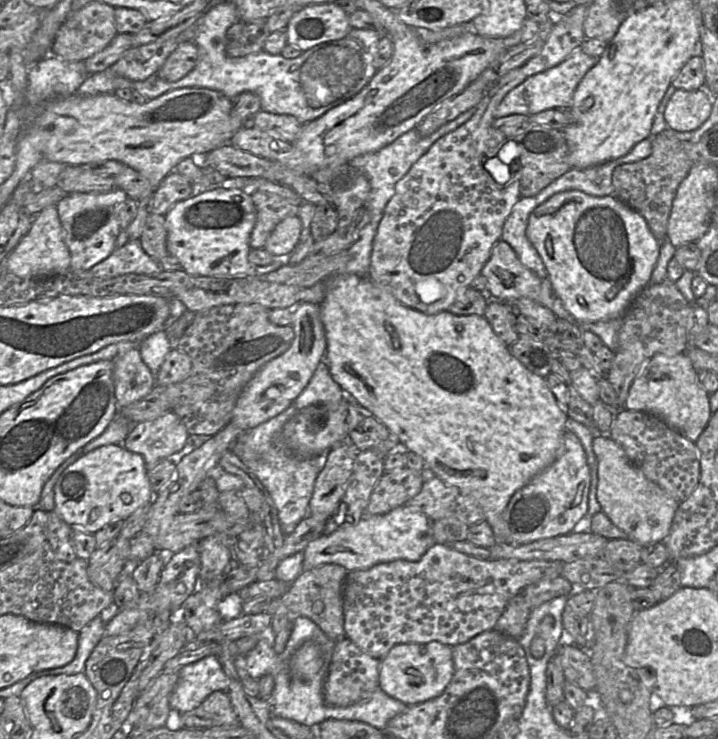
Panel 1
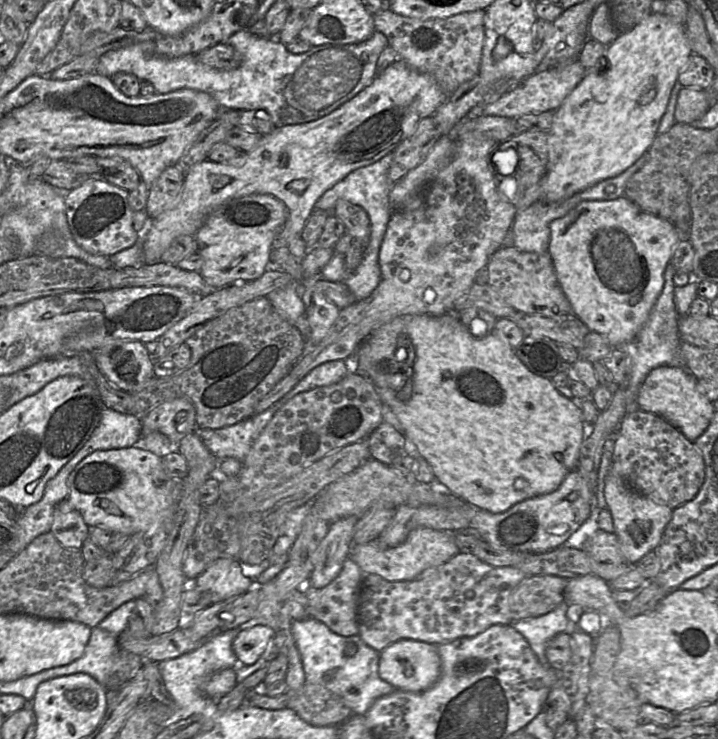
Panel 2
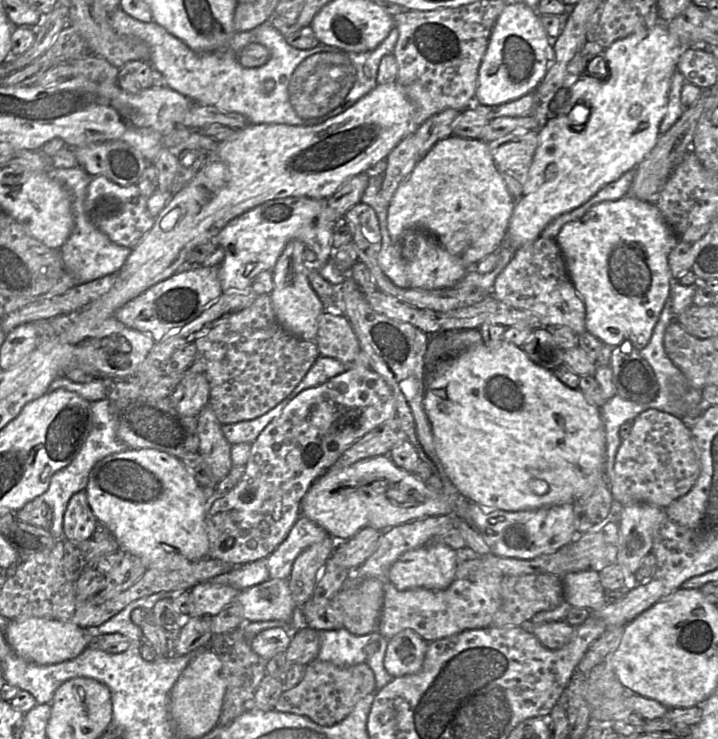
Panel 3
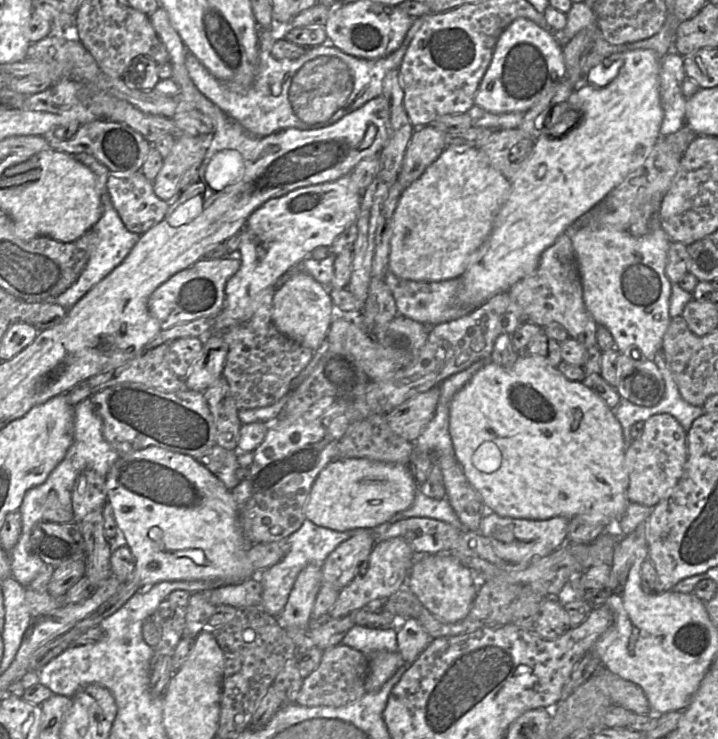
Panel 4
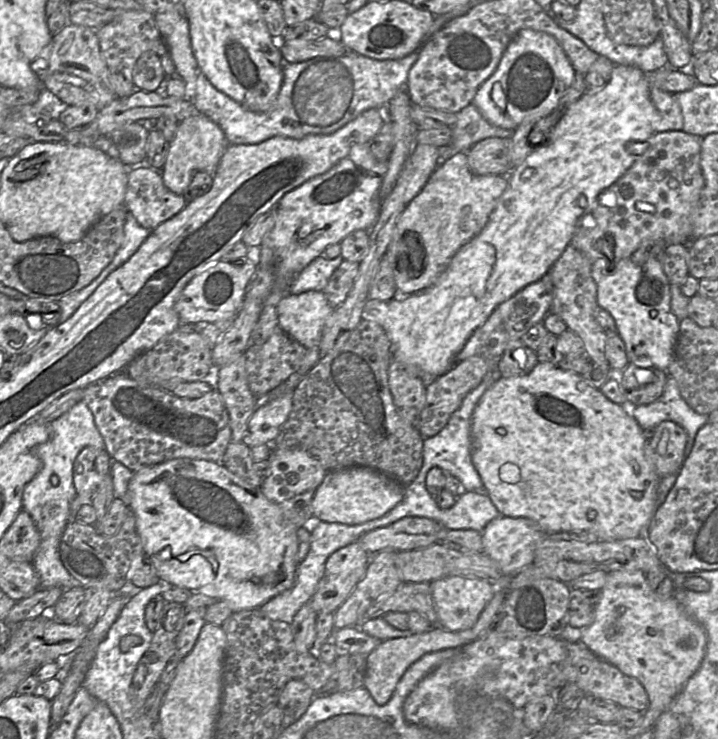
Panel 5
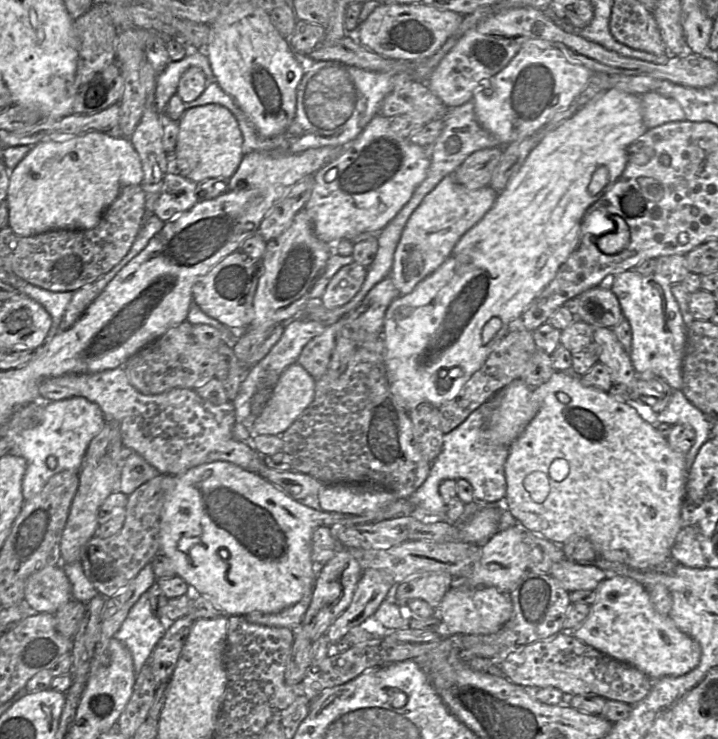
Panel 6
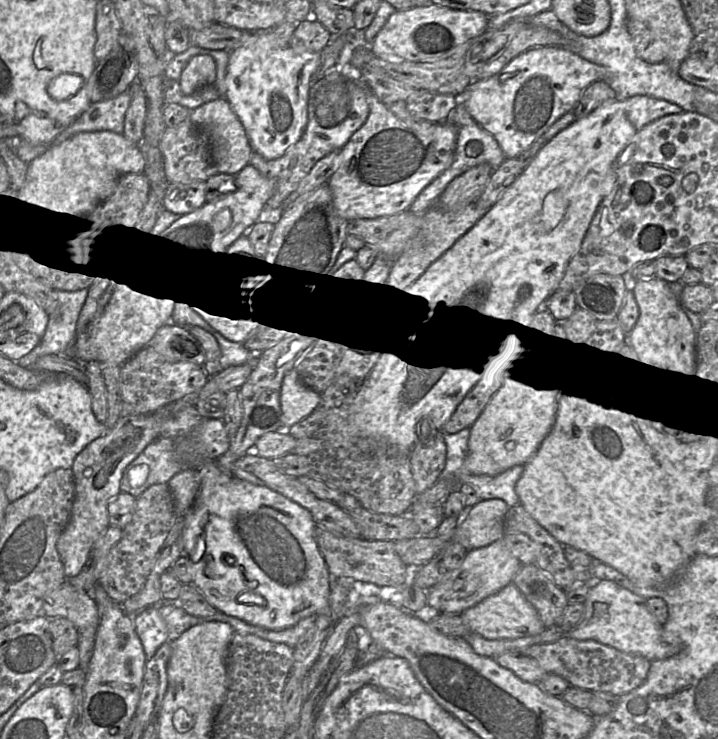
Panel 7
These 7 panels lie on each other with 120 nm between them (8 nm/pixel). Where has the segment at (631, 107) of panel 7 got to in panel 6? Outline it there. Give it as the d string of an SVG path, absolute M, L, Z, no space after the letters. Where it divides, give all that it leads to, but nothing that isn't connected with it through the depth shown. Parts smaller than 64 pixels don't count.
M656 91L646 92L640 97L643 121L647 129L667 122L685 120L685 114L676 100Z

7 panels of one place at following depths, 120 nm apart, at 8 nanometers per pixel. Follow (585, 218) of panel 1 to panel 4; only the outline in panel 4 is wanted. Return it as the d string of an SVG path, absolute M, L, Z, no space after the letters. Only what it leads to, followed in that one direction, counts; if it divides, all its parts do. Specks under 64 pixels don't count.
M585 224L571 237L571 241L581 277L584 304L595 322L610 331L619 354L635 361L653 361L655 354L662 350L663 337L671 320L672 283L665 272L671 243L667 233L659 228L642 236L633 236L629 231L612 225Z

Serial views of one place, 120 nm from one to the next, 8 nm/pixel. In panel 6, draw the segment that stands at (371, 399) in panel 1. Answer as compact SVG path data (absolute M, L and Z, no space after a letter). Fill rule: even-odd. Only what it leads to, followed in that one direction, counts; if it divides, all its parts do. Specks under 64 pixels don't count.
M556 371L546 383L534 389L540 401L540 409L520 437L509 447L504 466L507 490L503 507L524 530L536 533L558 545L564 544L573 536L581 536L591 541L600 558L613 563L624 563L635 569L654 569L657 565L672 559L671 549L681 528L682 505L688 474L686 454L673 450L666 437L661 435L654 425L642 419L630 403L618 400L598 388L585 385L580 377L570 375L569 372ZM532 472L542 472L548 477L550 489L542 502L533 500L523 487L524 478Z

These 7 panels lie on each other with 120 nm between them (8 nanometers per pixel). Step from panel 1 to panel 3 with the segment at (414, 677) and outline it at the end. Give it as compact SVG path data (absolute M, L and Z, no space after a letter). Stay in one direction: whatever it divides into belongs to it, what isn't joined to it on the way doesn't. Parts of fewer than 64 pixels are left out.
M405 629L388 643L385 670L393 677L415 674L420 671L428 648L426 642L412 629Z

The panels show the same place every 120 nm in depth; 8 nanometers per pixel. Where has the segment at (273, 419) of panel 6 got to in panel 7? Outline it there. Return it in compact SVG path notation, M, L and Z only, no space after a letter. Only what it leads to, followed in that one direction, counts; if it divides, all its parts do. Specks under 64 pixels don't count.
M296 368L284 376L280 390L282 428L288 429L320 404L320 393L301 382Z

